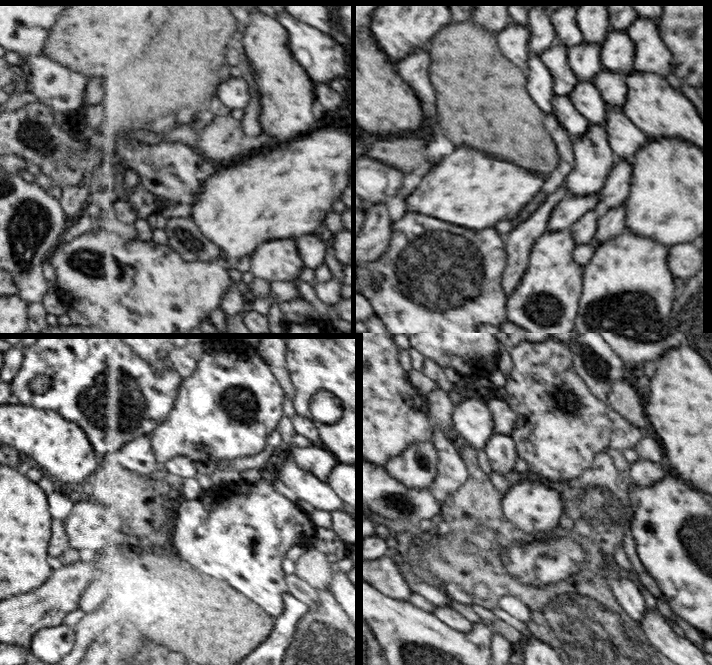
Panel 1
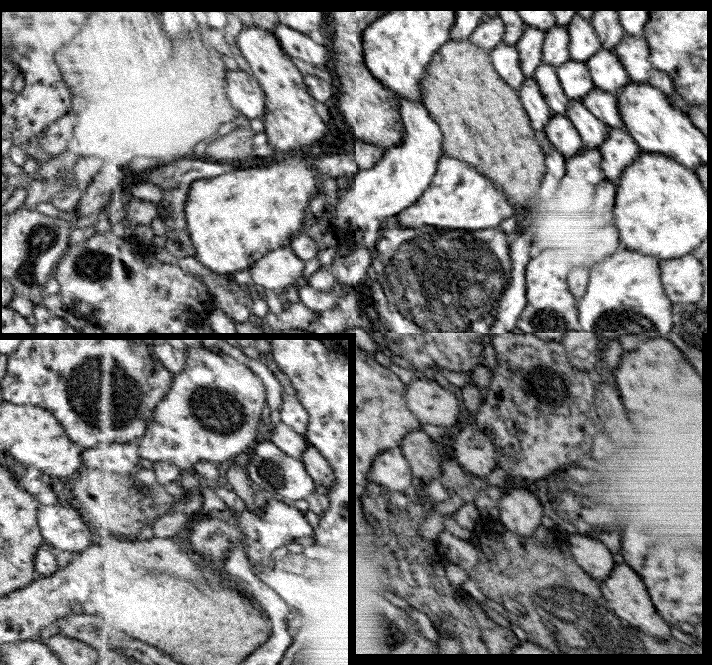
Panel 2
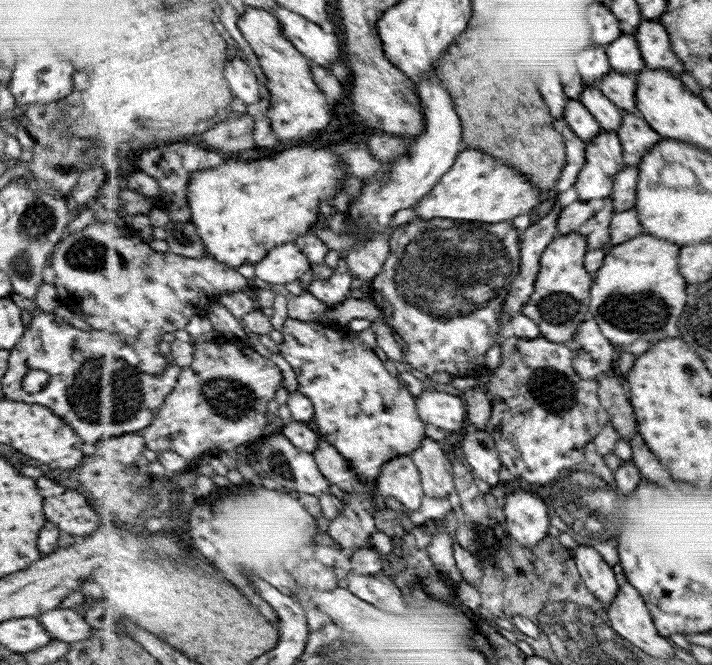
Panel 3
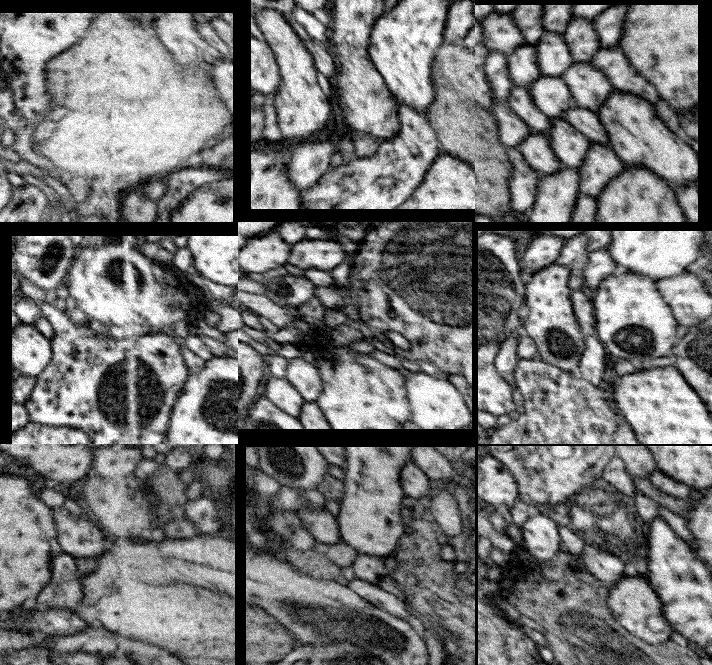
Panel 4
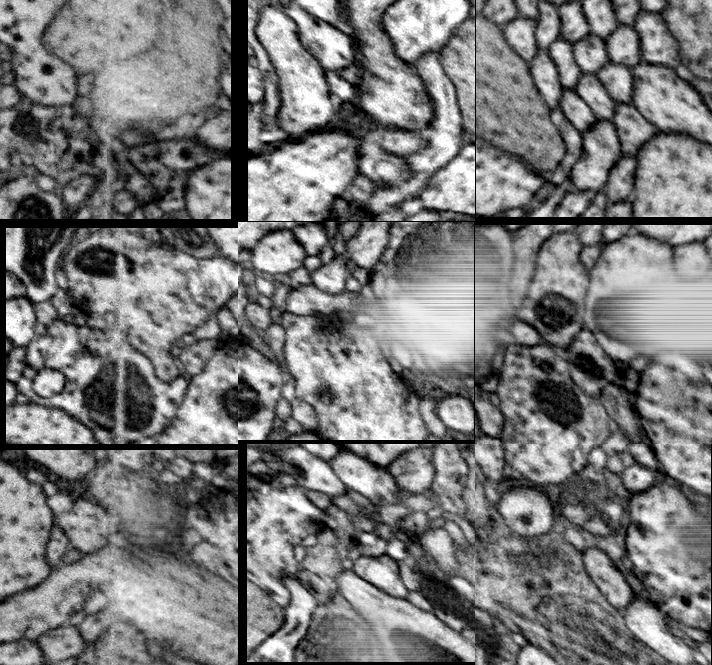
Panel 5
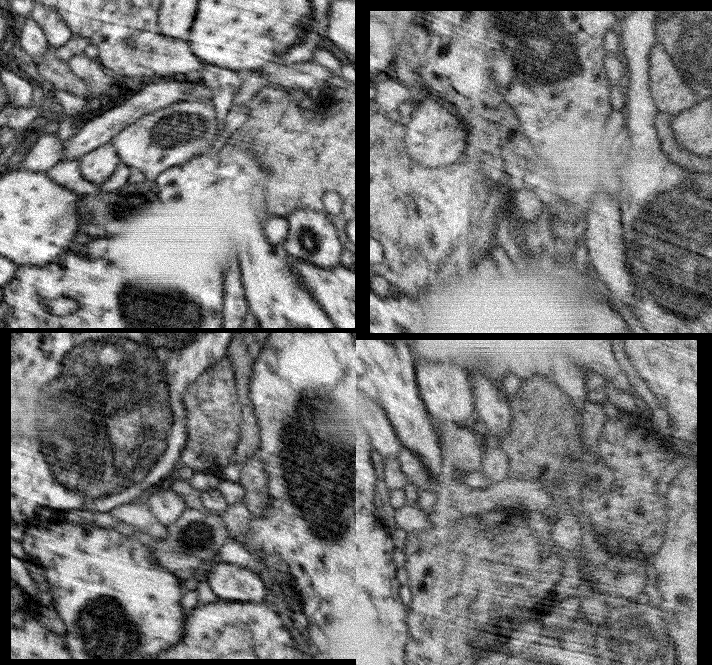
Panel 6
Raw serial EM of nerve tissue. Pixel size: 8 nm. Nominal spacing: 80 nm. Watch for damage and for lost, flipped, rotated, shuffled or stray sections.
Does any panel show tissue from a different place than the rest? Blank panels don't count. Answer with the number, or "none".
6

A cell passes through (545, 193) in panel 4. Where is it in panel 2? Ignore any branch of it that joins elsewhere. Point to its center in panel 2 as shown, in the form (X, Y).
(585, 171)

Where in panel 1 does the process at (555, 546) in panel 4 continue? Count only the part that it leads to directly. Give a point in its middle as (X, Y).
(536, 508)

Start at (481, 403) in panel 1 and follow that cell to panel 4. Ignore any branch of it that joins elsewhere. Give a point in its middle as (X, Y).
(439, 407)

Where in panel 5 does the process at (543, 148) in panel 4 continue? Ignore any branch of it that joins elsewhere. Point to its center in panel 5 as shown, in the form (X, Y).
(584, 118)

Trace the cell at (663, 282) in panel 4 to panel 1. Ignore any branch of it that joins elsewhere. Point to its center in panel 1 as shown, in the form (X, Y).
(685, 259)

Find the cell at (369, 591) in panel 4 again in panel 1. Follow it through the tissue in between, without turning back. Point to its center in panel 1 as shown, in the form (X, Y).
(384, 575)

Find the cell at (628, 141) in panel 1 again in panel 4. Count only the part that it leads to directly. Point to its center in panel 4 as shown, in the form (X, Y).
(603, 164)

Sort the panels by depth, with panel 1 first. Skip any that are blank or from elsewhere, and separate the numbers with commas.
1, 5, 3, 2, 4

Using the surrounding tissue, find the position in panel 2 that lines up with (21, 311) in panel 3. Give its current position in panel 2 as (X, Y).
(29, 319)

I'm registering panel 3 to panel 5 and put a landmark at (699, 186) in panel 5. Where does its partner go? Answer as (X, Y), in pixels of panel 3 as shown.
(709, 192)

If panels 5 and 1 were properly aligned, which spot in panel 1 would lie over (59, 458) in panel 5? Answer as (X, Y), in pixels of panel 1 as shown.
(57, 458)

